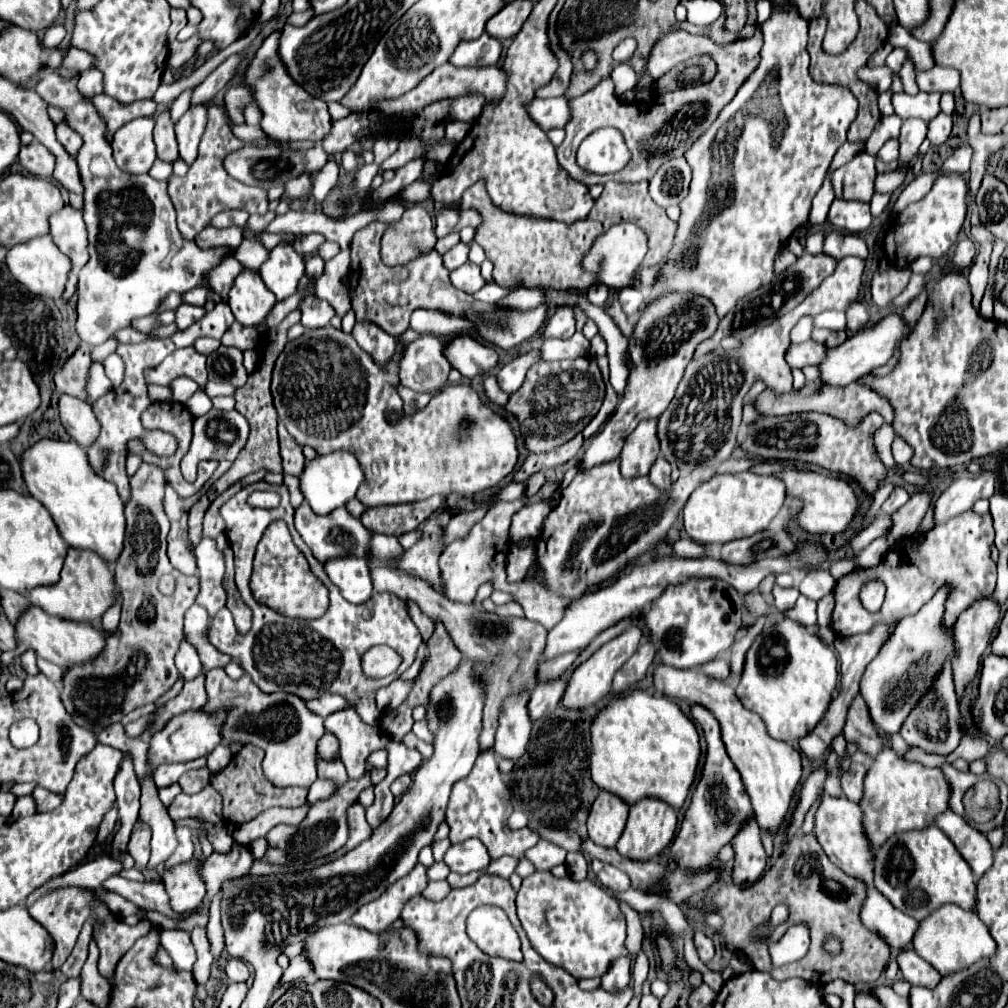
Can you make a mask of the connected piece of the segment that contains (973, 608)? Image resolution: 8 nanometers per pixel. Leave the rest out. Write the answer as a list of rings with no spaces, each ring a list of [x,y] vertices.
[[[987,596],[987,598],[981,598],[977,600],[975,604],[971,604],[965,612],[959,614],[957,618],[957,624],[955,624],[955,638],[957,638],[957,656],[953,660],[953,676],[955,676],[955,688],[957,688],[957,696],[961,698],[963,696],[963,690],[965,686],[975,678],[977,674],[977,668],[979,668],[979,660],[985,652],[985,648],[989,646],[989,640],[991,640],[991,634],[993,634],[993,628],[999,620],[999,604]]]

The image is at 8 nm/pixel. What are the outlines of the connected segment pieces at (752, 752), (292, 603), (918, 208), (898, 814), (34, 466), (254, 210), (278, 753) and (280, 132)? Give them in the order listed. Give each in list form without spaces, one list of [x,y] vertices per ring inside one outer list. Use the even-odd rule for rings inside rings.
[[[665,664],[655,668],[653,678],[655,678],[655,688],[661,694],[665,694],[669,698],[699,702],[715,714],[715,718],[721,724],[721,736],[723,736],[725,748],[743,778],[747,794],[751,796],[755,820],[759,822],[761,830],[767,830],[771,834],[777,832],[781,828],[781,824],[785,822],[785,814],[793,802],[795,788],[801,782],[801,772],[803,772],[801,754],[789,742],[771,740],[771,736],[767,736],[763,720],[759,720],[759,716],[755,716],[753,712],[743,708],[735,690],[727,682],[709,678],[703,672],[699,672],[697,668],[679,670],[679,668],[671,668]]]
[[[283,520],[271,522],[257,546],[255,566],[251,574],[251,590],[257,602],[289,618],[319,618],[327,612],[327,606],[329,606],[327,588],[311,572],[305,556],[293,544],[289,528]]]
[[[943,174],[933,184],[931,192],[919,202],[909,204],[885,234],[885,254],[893,266],[905,268],[919,256],[943,256],[957,242],[959,230],[967,216],[967,192],[969,186],[961,174]]]
[[[885,748],[867,772],[865,796],[859,804],[865,814],[863,824],[867,826],[867,836],[871,836],[873,848],[883,846],[893,834],[927,828],[939,814],[949,810],[949,798],[951,786],[941,768],[927,768],[919,762],[897,758],[891,748]]]
[[[45,438],[25,450],[23,478],[31,496],[51,512],[61,536],[71,548],[93,550],[111,566],[117,562],[125,542],[125,504],[119,498],[115,484],[105,482],[91,472],[87,454],[75,440],[55,442]]]
[[[215,102],[211,106],[211,114],[209,114],[209,122],[207,122],[207,130],[201,138],[199,144],[199,156],[197,160],[191,164],[189,172],[183,178],[171,176],[169,178],[169,198],[177,210],[177,220],[179,220],[179,232],[193,240],[209,222],[215,214],[223,212],[223,210],[231,210],[231,208],[239,208],[245,210],[249,214],[265,214],[269,200],[267,200],[267,192],[261,188],[251,188],[235,178],[231,178],[225,168],[223,168],[223,158],[239,148],[243,148],[245,142],[239,140],[237,136],[233,136],[231,128],[225,122],[223,116],[223,106],[219,102]]]
[[[213,668],[207,672],[205,678],[205,686],[207,686],[207,702],[201,708],[201,712],[205,714],[217,714],[219,710],[223,710],[227,714],[223,728],[221,728],[221,738],[225,744],[253,744],[257,748],[261,748],[265,752],[265,760],[263,760],[263,772],[267,774],[267,778],[275,784],[275,786],[301,786],[301,788],[309,788],[315,780],[317,780],[317,756],[315,756],[315,744],[319,740],[319,736],[323,736],[325,726],[323,726],[323,718],[315,716],[313,712],[309,712],[307,704],[303,700],[299,700],[299,696],[295,694],[285,694],[285,692],[273,692],[273,694],[265,694],[259,690],[257,684],[251,682],[249,676],[243,676],[239,680],[231,680],[223,668]]]
[[[273,32],[269,38],[265,38],[243,78],[245,84],[255,84],[255,100],[257,106],[263,110],[261,128],[271,138],[283,142],[311,140],[321,144],[331,130],[331,116],[327,112],[327,104],[323,100],[309,96],[303,88],[299,88],[299,84],[295,84],[295,80],[291,80],[291,76],[287,76],[287,70],[283,68],[283,62],[277,56],[277,42],[279,32]]]

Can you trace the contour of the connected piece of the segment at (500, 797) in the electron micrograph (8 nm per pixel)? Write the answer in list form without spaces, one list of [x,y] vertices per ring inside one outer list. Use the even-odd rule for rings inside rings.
[[[493,748],[483,750],[483,754],[479,754],[473,770],[455,784],[453,792],[451,792],[451,800],[447,804],[447,812],[445,812],[445,820],[451,828],[449,832],[449,840],[451,844],[459,844],[467,838],[479,838],[491,860],[501,858],[501,856],[523,856],[527,848],[535,846],[539,836],[535,836],[533,830],[529,828],[521,828],[521,830],[511,830],[507,826],[507,818],[513,812],[513,804],[511,804],[511,790],[509,786],[501,780],[501,772],[497,768],[497,760],[493,754]]]

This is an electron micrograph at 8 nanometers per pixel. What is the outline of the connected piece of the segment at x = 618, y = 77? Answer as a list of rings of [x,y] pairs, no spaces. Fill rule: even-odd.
[[[620,63],[611,73],[617,96],[635,87],[645,73],[637,74],[627,63]]]

